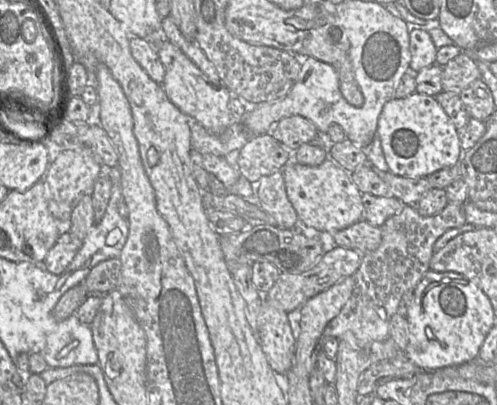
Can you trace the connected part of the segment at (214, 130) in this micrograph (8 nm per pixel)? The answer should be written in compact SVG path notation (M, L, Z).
M166 40L156 48L165 68L162 87L169 100L184 114L190 115L212 134L222 134L231 126L229 101L233 94L224 86L216 87L177 46Z

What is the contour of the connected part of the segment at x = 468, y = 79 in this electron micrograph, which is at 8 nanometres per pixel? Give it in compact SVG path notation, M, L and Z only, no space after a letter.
M462 52L442 66L442 89L460 94L473 81L481 78L476 61L468 52Z

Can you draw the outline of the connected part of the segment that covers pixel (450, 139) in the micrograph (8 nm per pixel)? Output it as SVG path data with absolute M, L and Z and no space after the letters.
M414 92L405 98L388 101L378 120L377 135L389 171L407 178L426 178L460 162L459 132L435 96Z

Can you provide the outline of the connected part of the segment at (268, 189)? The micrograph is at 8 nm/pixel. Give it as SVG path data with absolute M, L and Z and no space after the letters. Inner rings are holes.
M282 170L261 178L255 186L255 200L276 226L286 229L295 227L298 216L287 197Z

